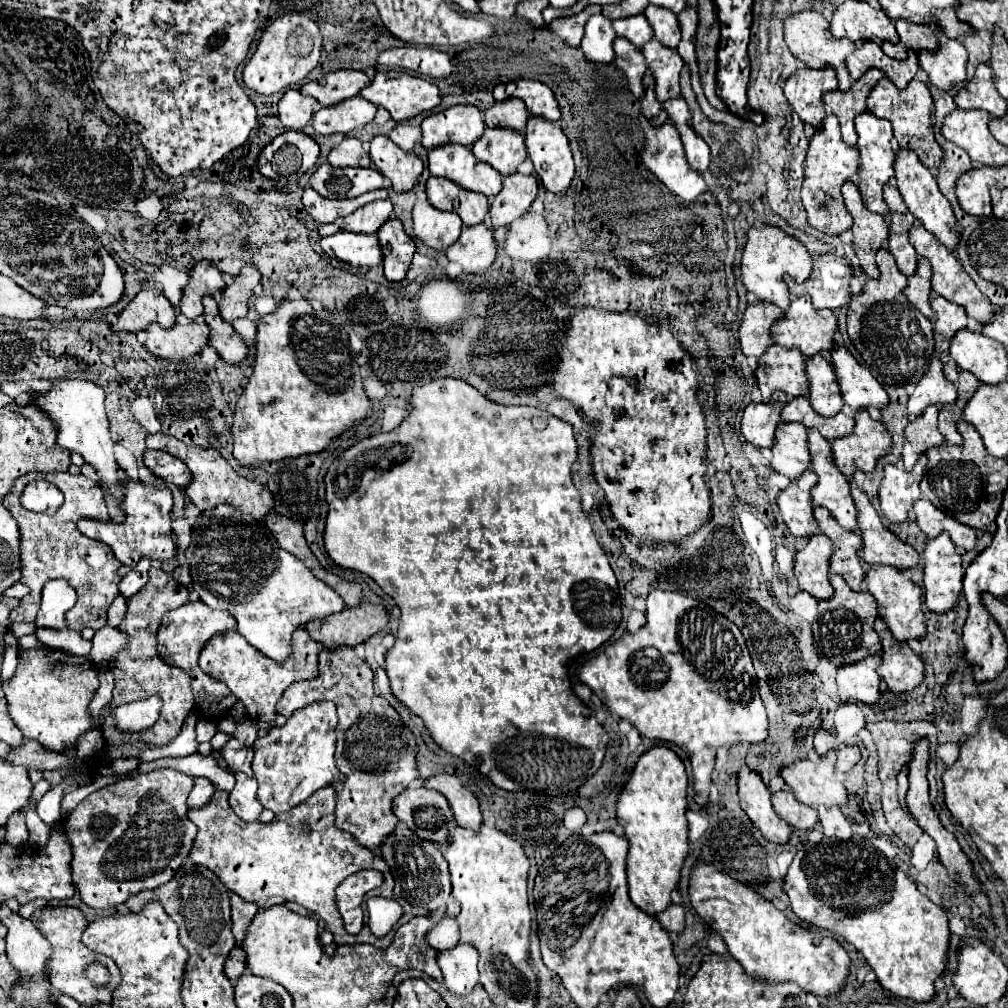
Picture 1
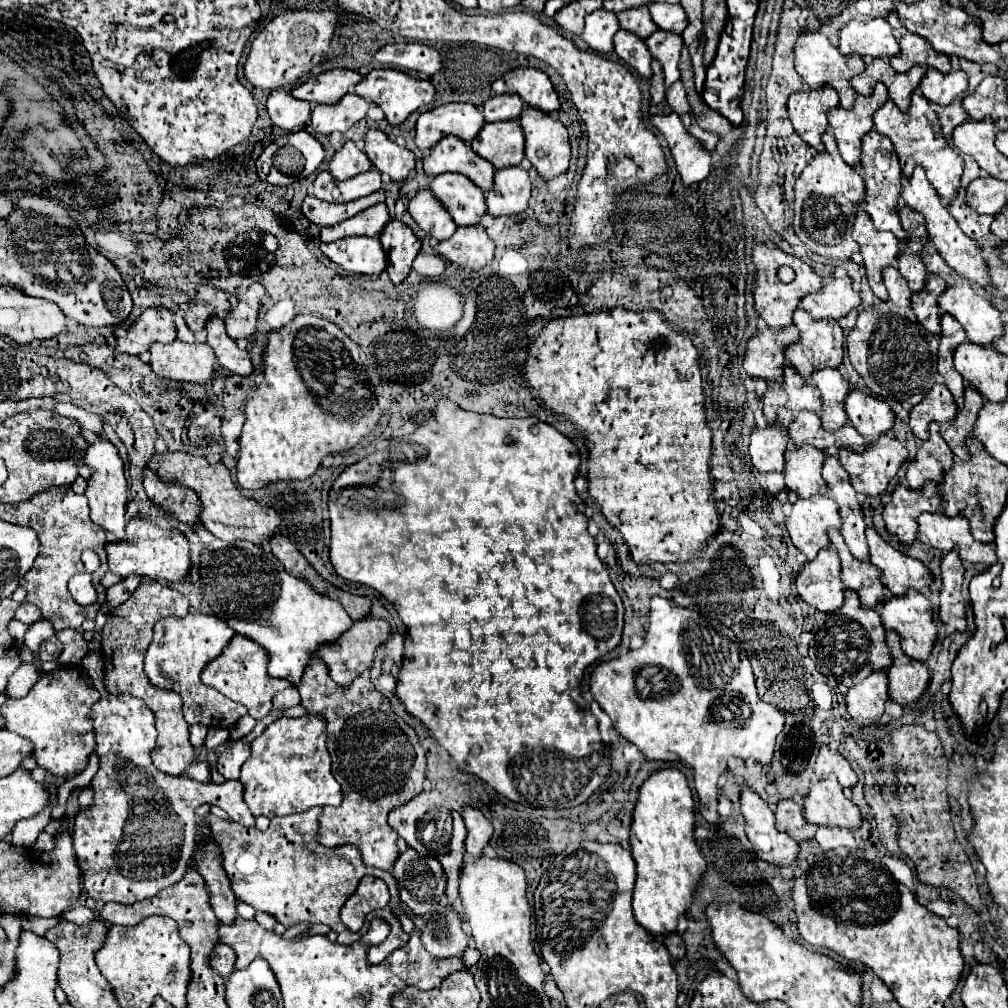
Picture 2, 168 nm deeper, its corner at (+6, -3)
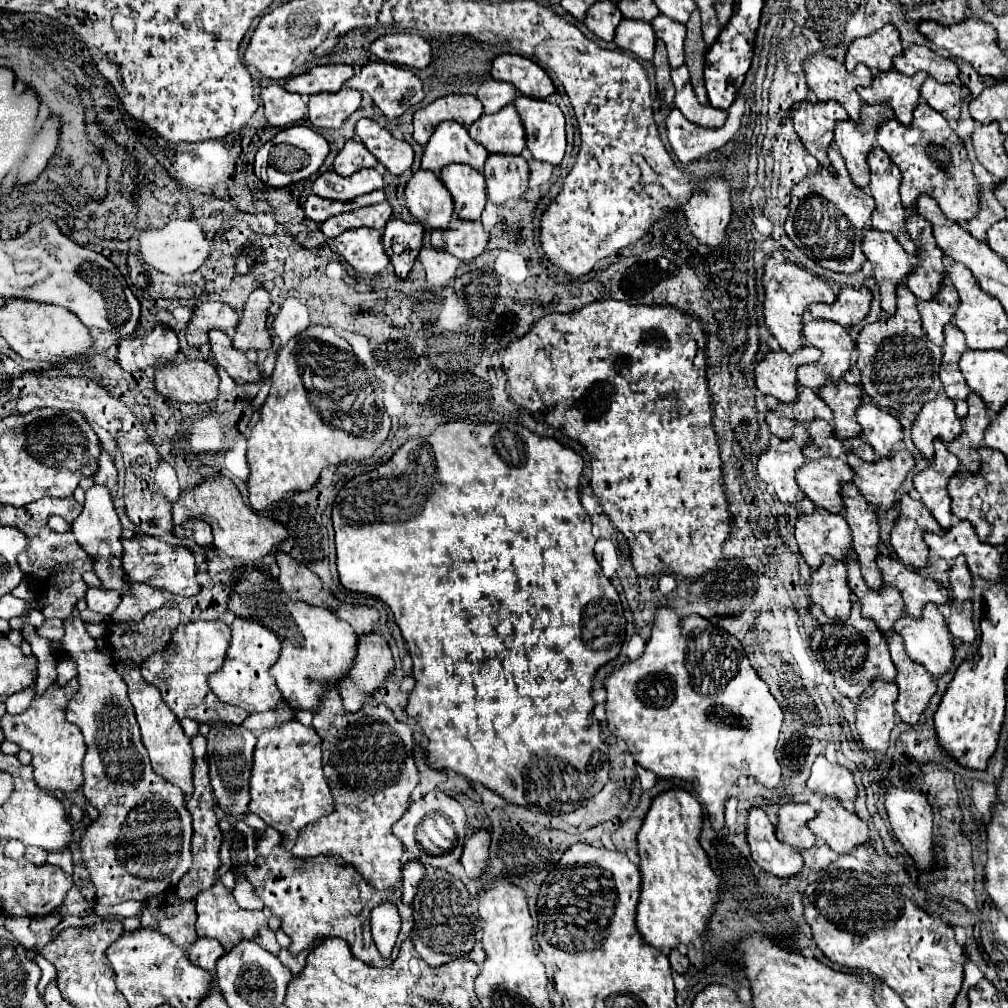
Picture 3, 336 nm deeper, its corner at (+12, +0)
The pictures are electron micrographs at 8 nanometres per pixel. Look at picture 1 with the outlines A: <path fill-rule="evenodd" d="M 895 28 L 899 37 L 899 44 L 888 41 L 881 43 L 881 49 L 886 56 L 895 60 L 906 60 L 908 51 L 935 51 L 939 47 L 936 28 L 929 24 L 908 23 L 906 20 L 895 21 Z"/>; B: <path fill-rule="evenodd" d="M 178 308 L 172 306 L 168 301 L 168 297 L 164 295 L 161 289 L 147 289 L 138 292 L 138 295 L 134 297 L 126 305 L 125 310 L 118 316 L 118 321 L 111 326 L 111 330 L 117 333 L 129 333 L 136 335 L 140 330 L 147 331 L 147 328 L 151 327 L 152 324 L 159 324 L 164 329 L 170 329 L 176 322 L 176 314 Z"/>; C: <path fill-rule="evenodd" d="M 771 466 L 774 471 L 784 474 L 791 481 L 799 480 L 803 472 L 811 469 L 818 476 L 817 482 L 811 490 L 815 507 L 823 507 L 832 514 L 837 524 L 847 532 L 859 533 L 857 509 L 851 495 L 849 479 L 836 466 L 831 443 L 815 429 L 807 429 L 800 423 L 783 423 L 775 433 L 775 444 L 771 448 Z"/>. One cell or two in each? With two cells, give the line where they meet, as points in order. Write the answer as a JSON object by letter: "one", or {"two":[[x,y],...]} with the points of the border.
{"A":"one","B":"one","C":{"two":[[807,429],[807,444],[811,455],[811,468]]}}

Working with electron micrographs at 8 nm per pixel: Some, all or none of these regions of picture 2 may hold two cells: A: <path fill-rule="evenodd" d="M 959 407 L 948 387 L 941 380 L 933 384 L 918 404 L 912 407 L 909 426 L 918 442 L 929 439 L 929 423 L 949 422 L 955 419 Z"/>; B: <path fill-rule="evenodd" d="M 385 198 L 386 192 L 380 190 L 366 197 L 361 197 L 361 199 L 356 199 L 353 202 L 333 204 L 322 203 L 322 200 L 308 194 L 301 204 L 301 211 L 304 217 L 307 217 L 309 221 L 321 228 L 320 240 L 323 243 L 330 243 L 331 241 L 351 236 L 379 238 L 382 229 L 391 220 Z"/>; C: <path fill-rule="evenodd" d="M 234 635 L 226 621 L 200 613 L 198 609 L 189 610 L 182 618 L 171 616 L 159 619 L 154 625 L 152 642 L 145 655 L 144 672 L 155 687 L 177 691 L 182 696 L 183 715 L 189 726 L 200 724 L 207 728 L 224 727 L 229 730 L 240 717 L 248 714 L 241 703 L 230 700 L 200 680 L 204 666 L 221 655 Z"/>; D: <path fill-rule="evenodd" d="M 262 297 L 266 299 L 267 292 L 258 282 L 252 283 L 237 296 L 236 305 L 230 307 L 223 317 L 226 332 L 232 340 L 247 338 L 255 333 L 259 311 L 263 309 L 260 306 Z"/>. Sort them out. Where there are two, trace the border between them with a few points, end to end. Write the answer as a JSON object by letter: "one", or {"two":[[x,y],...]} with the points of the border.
{"A":"one","B":{"two":[[384,202],[372,204],[340,222],[321,228]]},"C":"one","D":"one"}

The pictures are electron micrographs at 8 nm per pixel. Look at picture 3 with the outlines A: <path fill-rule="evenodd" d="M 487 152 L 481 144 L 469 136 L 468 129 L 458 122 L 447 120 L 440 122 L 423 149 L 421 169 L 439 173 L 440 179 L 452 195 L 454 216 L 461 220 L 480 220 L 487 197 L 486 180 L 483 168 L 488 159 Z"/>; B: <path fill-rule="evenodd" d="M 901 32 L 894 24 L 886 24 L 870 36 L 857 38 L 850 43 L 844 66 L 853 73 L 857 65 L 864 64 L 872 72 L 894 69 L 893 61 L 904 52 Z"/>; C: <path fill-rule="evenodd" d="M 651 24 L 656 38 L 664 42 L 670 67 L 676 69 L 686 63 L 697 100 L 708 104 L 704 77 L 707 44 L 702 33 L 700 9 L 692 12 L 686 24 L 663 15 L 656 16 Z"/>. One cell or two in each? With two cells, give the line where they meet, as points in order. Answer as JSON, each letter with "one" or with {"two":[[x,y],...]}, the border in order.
{"A":{"two":[[482,171],[467,163],[452,162],[446,165],[440,173]]},"B":"one","C":{"two":[[686,24],[684,37],[685,62]]}}

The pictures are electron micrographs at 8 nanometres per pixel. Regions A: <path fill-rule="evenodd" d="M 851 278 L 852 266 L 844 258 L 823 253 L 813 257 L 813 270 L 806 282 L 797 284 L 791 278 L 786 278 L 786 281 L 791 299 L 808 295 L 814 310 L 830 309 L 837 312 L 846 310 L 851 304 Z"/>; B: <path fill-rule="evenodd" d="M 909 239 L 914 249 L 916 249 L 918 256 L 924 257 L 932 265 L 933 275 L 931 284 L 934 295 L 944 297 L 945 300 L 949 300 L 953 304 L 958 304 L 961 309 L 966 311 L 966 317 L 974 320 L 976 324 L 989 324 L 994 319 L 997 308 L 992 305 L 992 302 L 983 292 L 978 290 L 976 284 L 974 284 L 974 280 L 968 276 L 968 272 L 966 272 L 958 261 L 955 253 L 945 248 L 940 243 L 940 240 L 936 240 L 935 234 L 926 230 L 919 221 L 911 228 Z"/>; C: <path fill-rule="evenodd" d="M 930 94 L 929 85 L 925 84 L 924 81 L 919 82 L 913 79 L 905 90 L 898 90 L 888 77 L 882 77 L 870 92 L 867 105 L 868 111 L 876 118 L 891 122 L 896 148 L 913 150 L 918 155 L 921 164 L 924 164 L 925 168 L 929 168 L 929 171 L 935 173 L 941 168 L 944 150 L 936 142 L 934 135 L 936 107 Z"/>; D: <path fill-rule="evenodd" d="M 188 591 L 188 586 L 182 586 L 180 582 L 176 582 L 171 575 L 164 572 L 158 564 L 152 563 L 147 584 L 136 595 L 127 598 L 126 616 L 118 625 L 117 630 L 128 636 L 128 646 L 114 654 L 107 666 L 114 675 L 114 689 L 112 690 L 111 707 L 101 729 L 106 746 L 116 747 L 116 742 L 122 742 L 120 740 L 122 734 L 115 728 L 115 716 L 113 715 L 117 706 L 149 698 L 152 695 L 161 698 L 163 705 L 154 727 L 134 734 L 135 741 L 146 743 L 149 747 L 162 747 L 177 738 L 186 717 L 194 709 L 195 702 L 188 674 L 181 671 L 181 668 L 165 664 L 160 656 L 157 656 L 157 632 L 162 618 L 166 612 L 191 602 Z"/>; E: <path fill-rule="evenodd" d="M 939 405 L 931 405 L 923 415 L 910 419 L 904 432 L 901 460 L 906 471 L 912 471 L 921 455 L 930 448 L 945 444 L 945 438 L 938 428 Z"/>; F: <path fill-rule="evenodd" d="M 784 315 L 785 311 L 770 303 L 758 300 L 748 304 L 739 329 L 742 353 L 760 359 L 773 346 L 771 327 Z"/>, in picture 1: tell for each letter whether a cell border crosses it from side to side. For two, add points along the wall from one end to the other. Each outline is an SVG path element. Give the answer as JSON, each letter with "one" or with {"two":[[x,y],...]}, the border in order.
{"A":"one","B":"one","C":"one","D":"one","E":"one","F":"one"}

